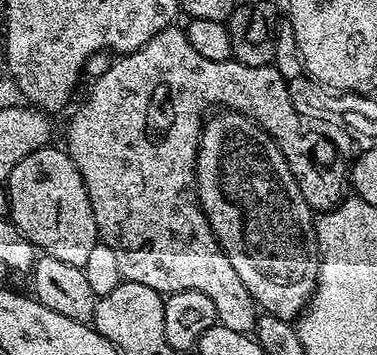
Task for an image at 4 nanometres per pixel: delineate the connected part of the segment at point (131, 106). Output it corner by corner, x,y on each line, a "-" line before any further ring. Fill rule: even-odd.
179,25
161,29
161,33
157,33
149,41
145,41
145,45
141,45
135,51
120,54
116,59
119,60
92,85
91,92
87,95
87,100
80,105
79,112
72,117
71,124
67,127
67,143
65,142
67,156
73,161
73,165
77,165
77,169
85,181
85,189
89,193
89,201
93,205
93,217
97,221
101,242
109,245
109,249
113,249
126,282
149,285
149,289
157,289
161,293
173,291
205,293
205,297
209,297
209,301
213,301
213,305
217,309
217,320
222,326
233,329
242,335
254,332
255,324
259,322
260,308
257,306
255,298
249,293
249,289
245,289
245,285
241,285
241,277
237,277
237,272
233,270
233,265
229,265
229,257
225,257
225,253
219,247
217,237
213,233
213,229
199,204
199,197
195,193
195,154
199,151
199,133
201,130
199,114
202,113
203,106
215,107
211,109
240,111
241,114
251,118
261,129
269,132
273,137
273,141
281,149
281,153
285,157
285,161
289,165
289,169
293,173
293,177
297,181
305,201
311,206
312,212
331,211
343,202
345,198
345,192
343,192
343,183
345,187
345,167
343,171
338,157
327,152
326,145
319,140
321,138
320,132
313,129
313,127
311,131
310,125
303,123
298,109
295,108
294,101
291,100
291,91
287,88
290,87
288,80
283,79
279,70
273,65
269,67
250,67
249,65
241,65
231,59
208,61
207,58
201,57
201,53
197,53
197,49
193,49
193,45
189,45
187,32

